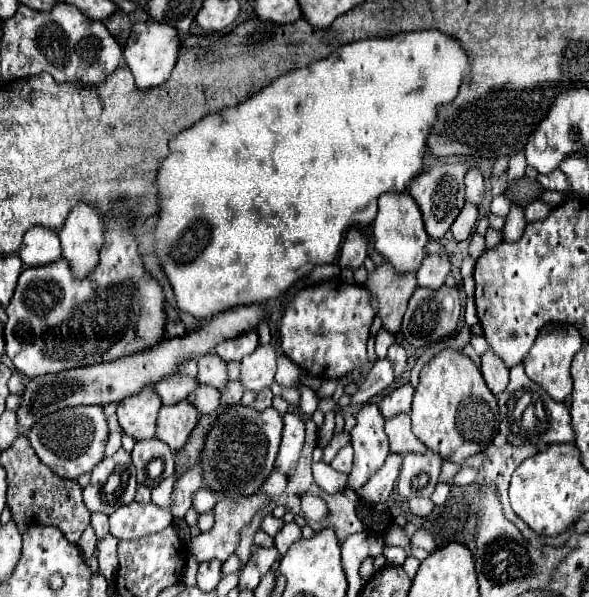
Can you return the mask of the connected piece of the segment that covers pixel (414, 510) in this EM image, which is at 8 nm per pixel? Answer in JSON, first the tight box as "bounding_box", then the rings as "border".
{"bounding_box":[407,498,435,516],"border":[[[415,498],[415,500],[407,502],[407,504],[409,504],[411,514],[415,514],[415,516],[427,516],[435,508],[435,504],[431,500],[419,500],[419,498]]]}

